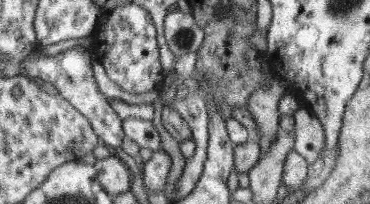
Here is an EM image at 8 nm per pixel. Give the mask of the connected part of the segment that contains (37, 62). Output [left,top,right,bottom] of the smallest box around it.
[20,46,126,148]

